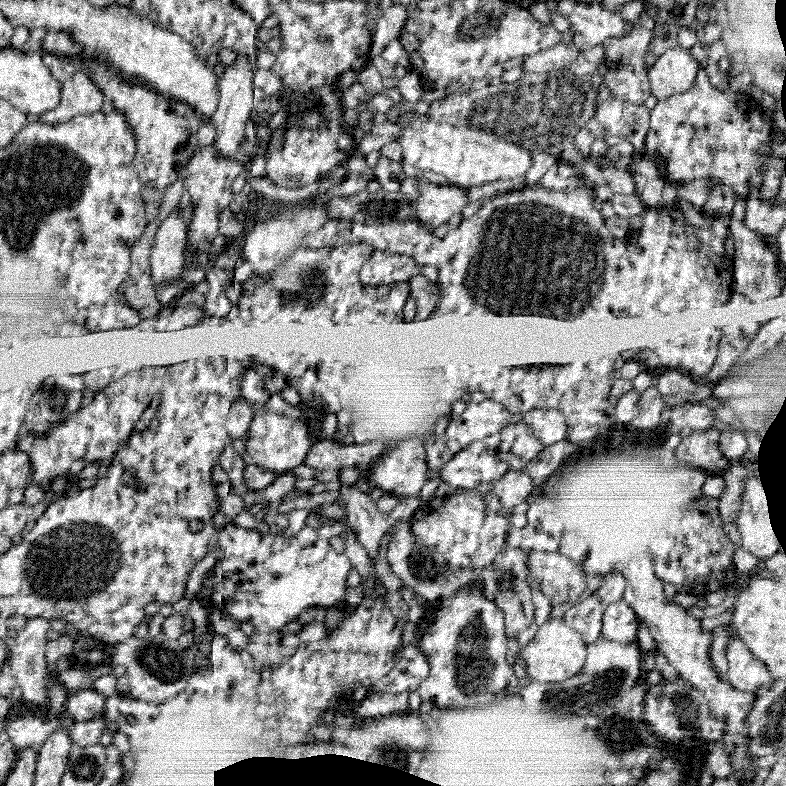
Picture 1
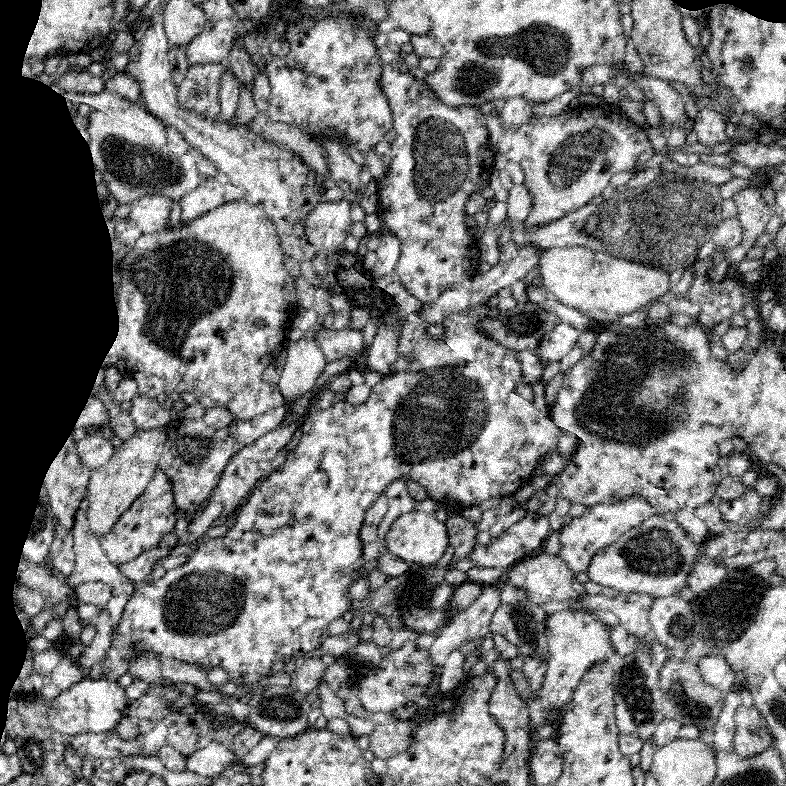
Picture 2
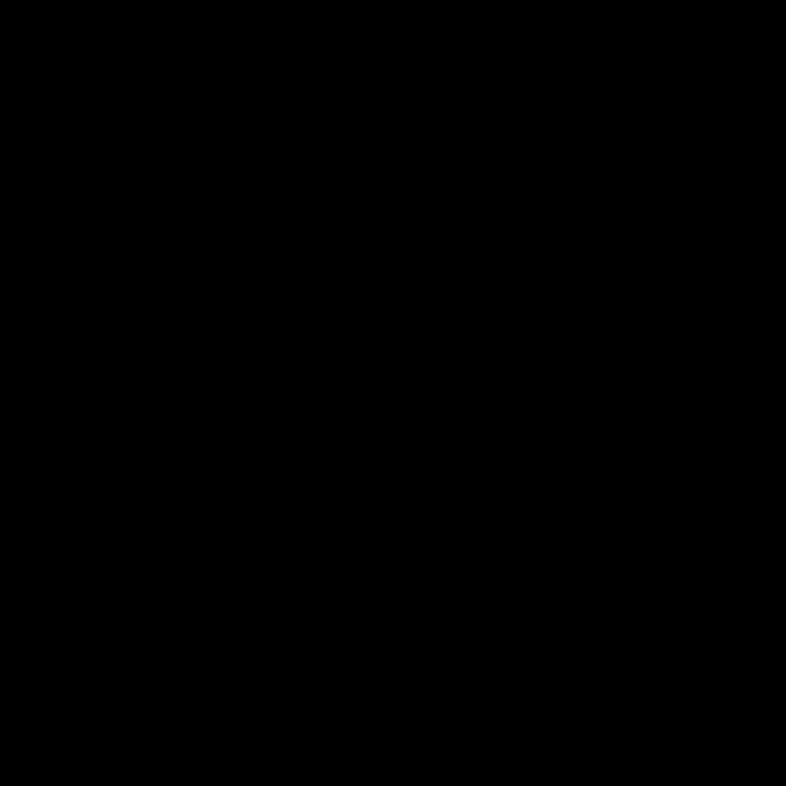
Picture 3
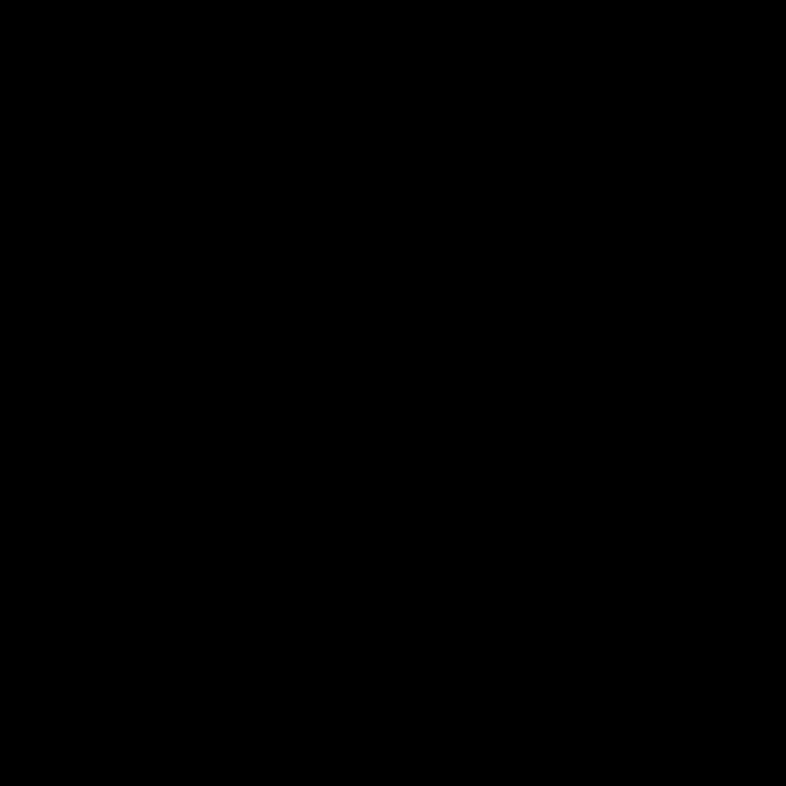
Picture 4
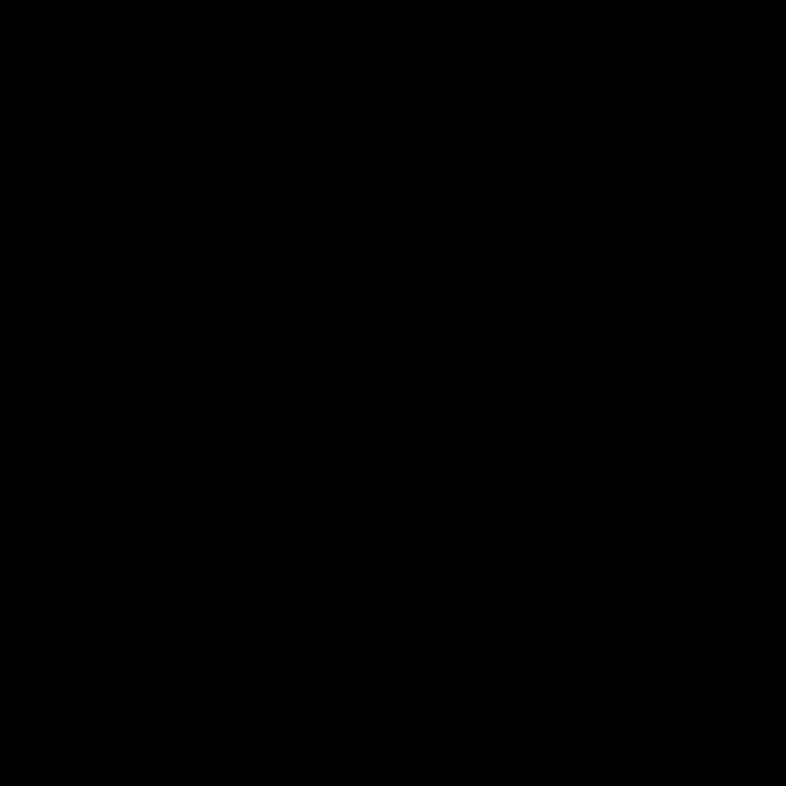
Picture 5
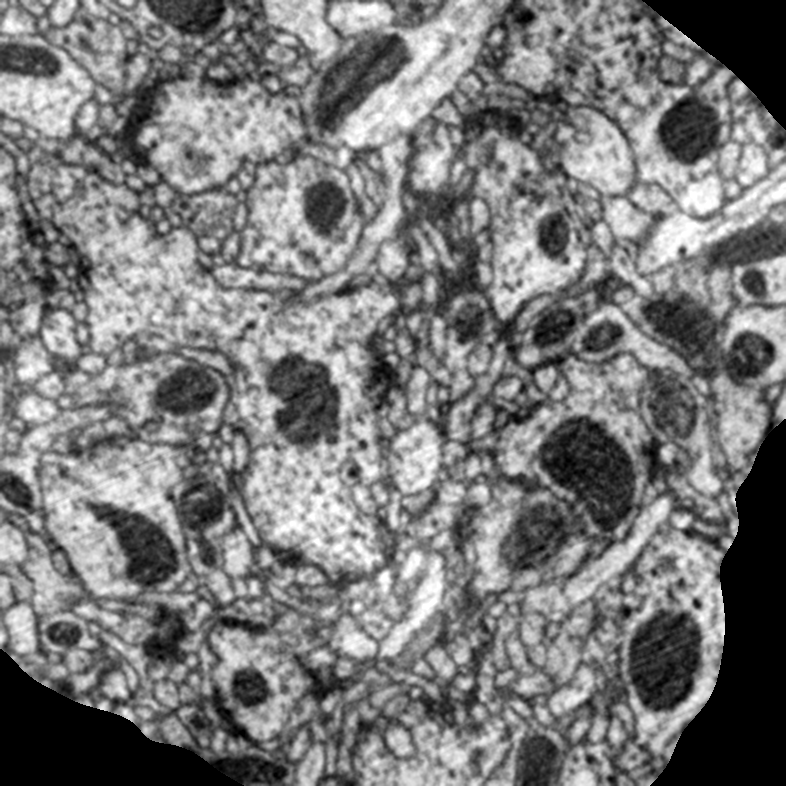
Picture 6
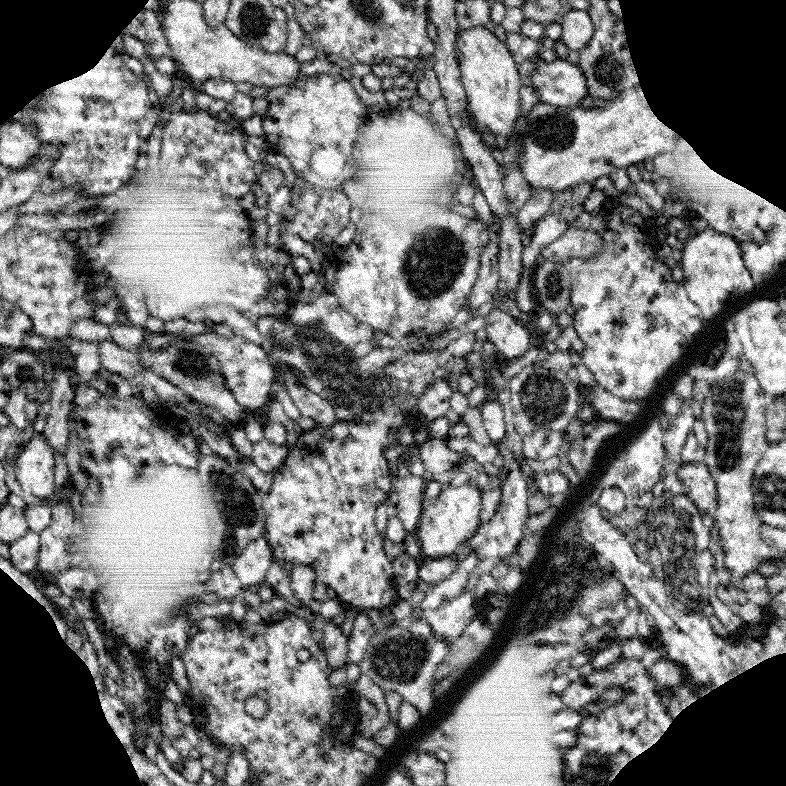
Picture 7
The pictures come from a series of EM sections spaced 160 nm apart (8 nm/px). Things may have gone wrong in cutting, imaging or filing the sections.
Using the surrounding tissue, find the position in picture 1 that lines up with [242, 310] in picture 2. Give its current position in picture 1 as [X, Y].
[97, 229]

